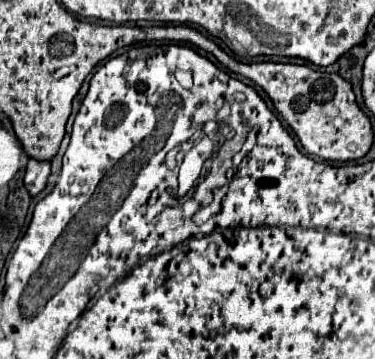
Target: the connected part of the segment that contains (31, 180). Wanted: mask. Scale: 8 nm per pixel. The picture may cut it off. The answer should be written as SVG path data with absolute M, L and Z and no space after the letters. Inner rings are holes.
M30 160L24 174L24 186L30 192L30 196L38 196L46 188L46 180L50 174L50 162L38 162Z

